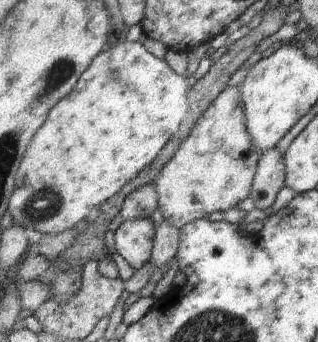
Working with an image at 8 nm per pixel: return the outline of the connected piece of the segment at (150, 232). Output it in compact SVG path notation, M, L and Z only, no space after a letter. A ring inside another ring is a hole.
M149 217L123 222L113 236L114 250L125 258L134 271L152 260L156 226Z

